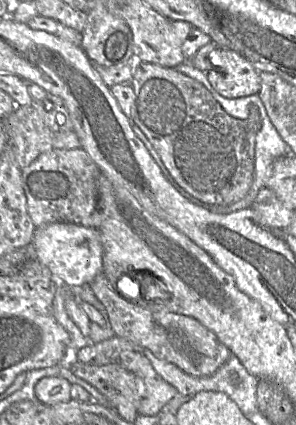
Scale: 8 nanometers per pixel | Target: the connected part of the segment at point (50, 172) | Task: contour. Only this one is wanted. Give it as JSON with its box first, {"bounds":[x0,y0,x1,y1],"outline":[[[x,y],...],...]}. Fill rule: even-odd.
{"bounds":[21,149,101,229],"outline":[[[52,149],[42,153],[21,170],[27,209],[36,227],[54,222],[68,222],[98,229],[101,213],[98,209],[98,179],[101,171],[85,150]]]}

